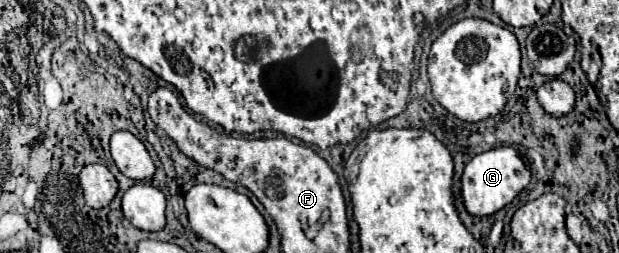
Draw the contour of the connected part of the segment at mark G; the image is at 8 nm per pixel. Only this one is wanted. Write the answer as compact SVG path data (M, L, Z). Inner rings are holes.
M498 147L476 155L462 175L462 199L470 215L492 215L506 207L530 183L530 167L514 147Z

